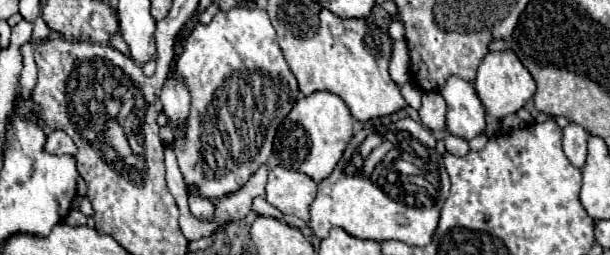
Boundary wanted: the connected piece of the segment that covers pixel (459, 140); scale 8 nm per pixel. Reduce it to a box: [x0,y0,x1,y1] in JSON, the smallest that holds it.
[445,135,469,157]

